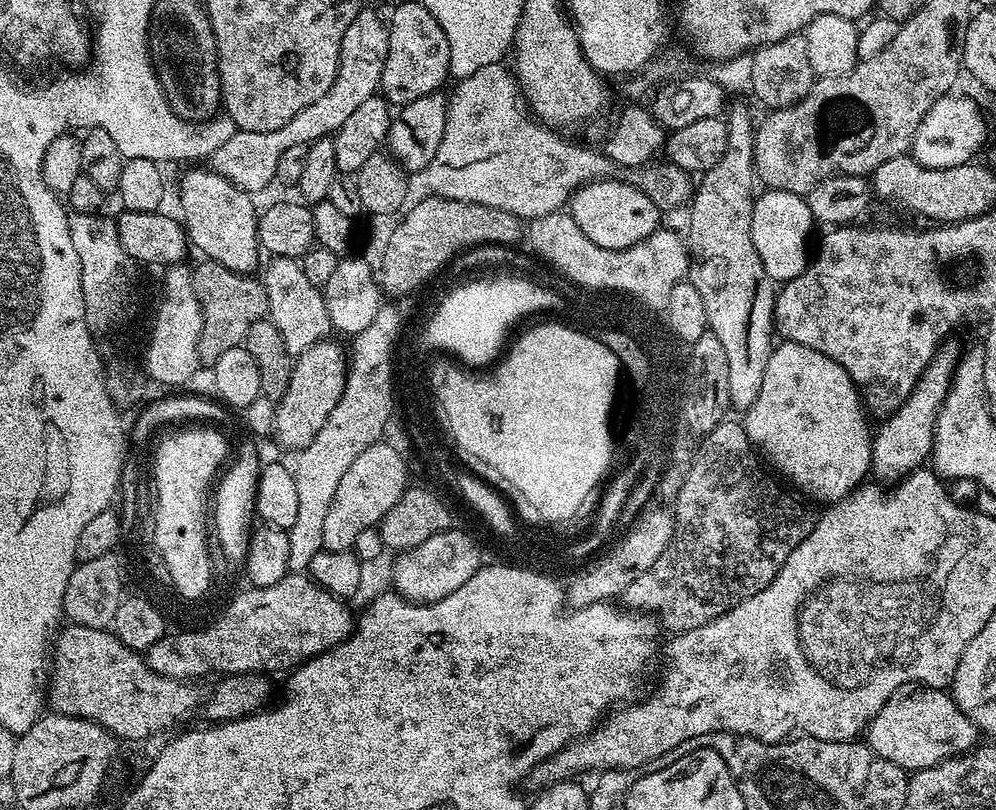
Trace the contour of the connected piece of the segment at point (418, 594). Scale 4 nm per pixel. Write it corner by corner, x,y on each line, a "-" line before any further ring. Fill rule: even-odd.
445,530
426,538
422,546
414,546
409,552
401,552
392,564
392,584
399,595
413,604
433,604
446,594
454,594
458,586
466,586
470,578
482,567
476,544
464,532

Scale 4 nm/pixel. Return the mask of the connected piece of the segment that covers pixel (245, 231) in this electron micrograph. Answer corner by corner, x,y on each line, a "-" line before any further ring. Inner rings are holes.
192,166
189,168
192,169
180,180
180,214
178,213
183,229
187,233
187,243
193,249
196,247
203,259
218,262
226,266
226,270
245,274
255,273
256,263
259,262
260,256
262,257
260,239
256,229
258,204
251,195
207,167

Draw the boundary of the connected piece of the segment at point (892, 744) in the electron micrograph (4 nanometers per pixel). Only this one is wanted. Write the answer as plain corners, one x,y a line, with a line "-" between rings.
905,686
894,693
874,714
866,729
866,743
882,758
909,773
941,764
977,747
978,729
953,702
947,691
923,686

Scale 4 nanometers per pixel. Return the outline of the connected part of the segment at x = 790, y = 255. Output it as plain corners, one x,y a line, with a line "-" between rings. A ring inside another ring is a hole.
764,190
755,197
752,205
752,237
754,250
762,258
762,266
773,282
798,278
810,259
808,239
812,236
814,221
804,196
786,190

